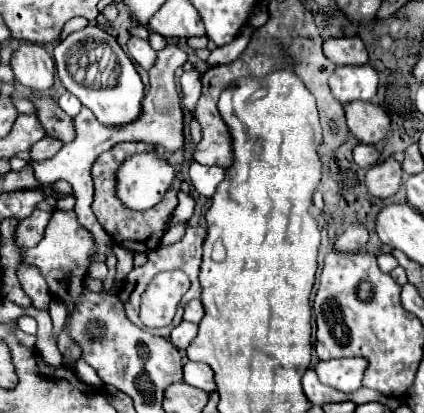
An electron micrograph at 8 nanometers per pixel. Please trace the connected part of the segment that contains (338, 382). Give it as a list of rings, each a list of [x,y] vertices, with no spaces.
[[[330,359],[330,361],[320,361],[316,365],[318,379],[344,393],[354,393],[356,389],[362,387],[362,375],[364,375],[364,359]]]

